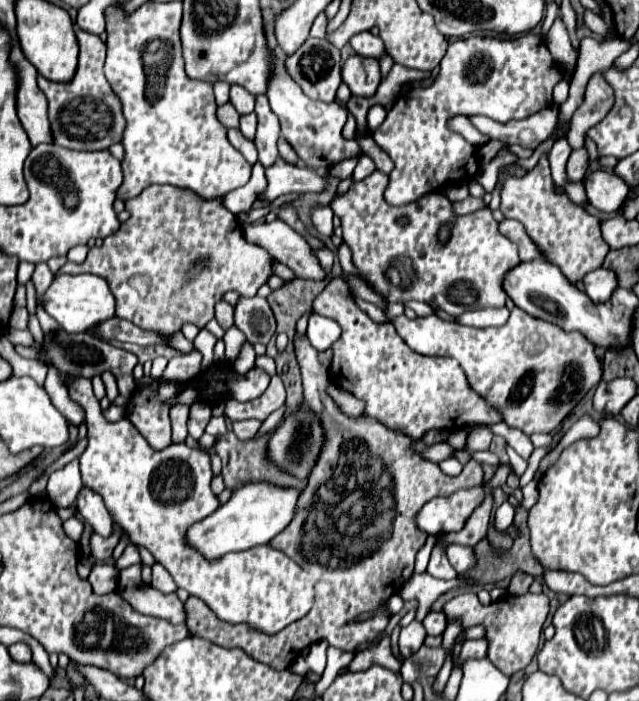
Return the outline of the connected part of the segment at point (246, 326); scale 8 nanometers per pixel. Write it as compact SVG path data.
M260 296L242 298L242 302L238 302L234 324L244 332L250 344L258 344L258 342L268 344L276 330L272 310L266 298L260 298Z

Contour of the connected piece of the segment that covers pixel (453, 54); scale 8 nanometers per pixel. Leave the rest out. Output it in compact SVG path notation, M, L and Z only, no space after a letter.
M522 34L518 38L494 38L494 36L470 36L456 40L448 46L446 56L440 62L440 74L434 80L430 88L424 90L414 90L408 92L406 96L402 94L394 106L388 110L386 120L382 126L372 134L376 144L388 152L388 156L394 160L396 168L390 172L390 186L394 190L386 190L386 202L394 206L402 206L410 200L416 200L420 194L426 194L430 190L440 190L450 182L468 182L476 176L478 172L478 160L476 160L476 148L468 144L462 136L452 134L450 130L444 128L446 120L450 116L466 114L482 114L498 122L510 122L510 120L522 120L538 110L546 108L552 104L552 88L558 80L558 68L556 62L552 60L546 40L540 34Z

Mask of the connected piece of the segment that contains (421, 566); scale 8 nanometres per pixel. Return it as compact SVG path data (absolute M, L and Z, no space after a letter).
M428 536L426 544L416 554L416 568L414 568L414 572L424 572L426 570L430 554L432 554L432 548L434 548L434 536Z

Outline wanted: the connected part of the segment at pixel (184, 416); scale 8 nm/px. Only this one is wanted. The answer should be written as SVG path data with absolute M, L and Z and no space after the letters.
M176 404L170 408L170 420L172 420L172 440L174 442L184 442L188 432L186 432L186 420L188 420L190 406L188 404Z

